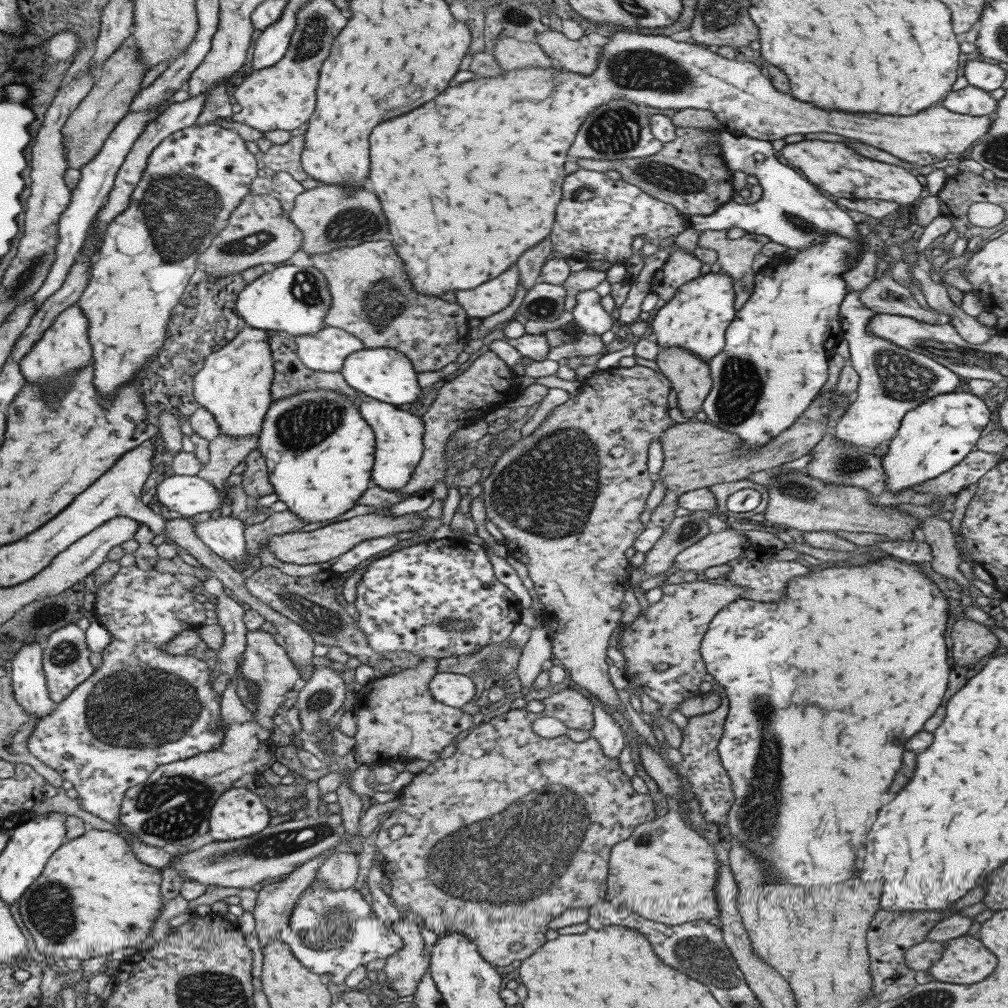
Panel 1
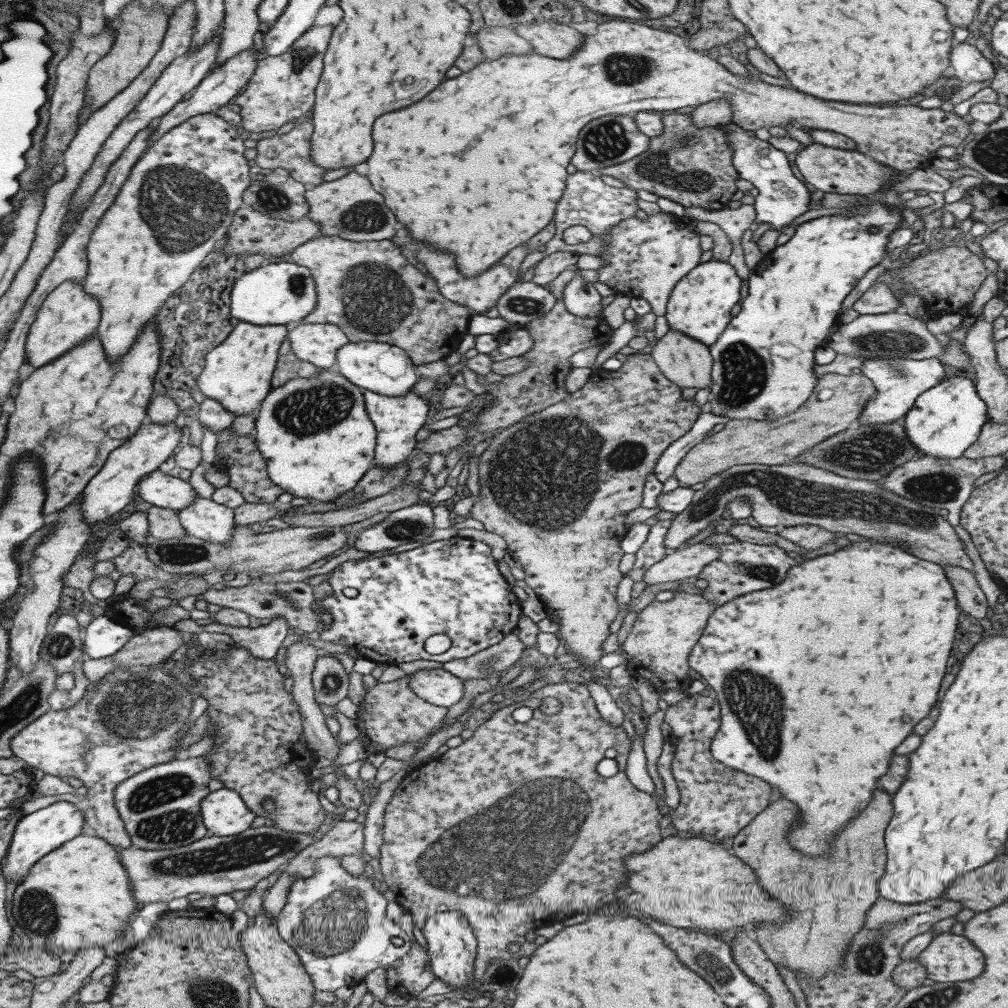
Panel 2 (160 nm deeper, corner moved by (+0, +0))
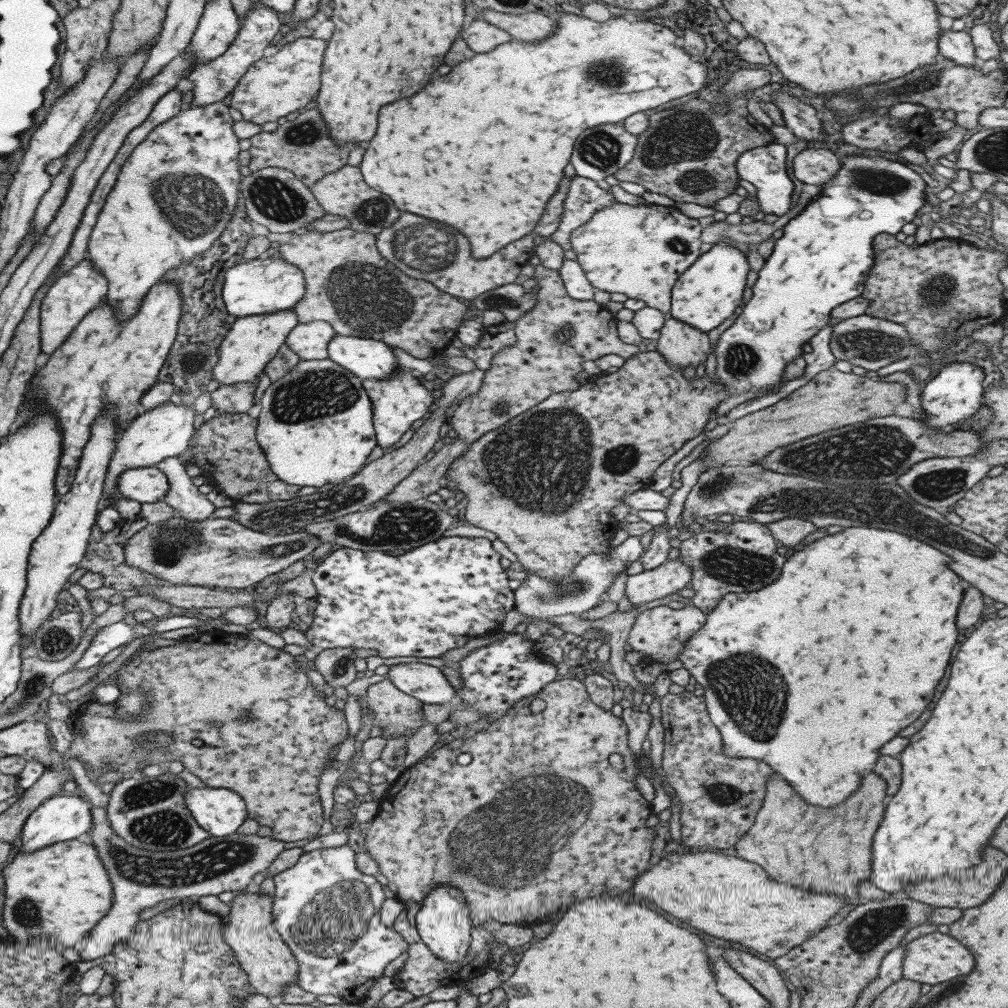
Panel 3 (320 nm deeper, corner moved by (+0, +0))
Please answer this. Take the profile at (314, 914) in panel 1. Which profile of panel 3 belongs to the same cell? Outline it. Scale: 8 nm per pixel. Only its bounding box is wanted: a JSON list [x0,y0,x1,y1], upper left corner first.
[271,845,407,1003]

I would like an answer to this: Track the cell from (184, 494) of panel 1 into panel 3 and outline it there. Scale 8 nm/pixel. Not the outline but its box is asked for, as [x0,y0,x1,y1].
[116,466,168,503]

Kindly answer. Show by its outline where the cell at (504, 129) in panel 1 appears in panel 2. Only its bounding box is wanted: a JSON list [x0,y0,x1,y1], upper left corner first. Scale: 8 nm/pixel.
[365,19,972,277]

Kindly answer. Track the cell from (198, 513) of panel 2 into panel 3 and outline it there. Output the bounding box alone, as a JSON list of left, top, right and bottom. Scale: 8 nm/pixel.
[154,457,214,521]

